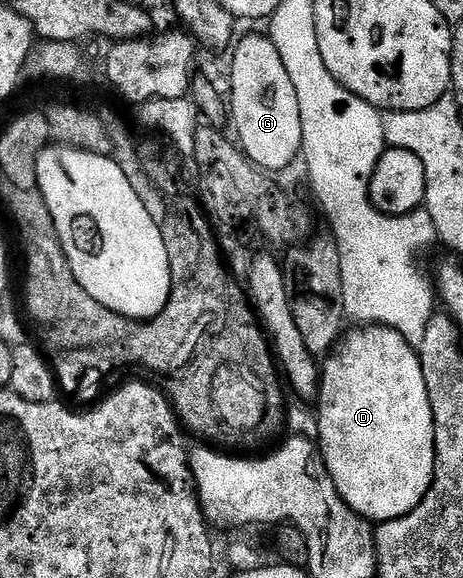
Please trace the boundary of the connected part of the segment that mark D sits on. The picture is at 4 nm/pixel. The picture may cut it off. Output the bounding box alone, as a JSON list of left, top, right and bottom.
[317,325,435,525]

